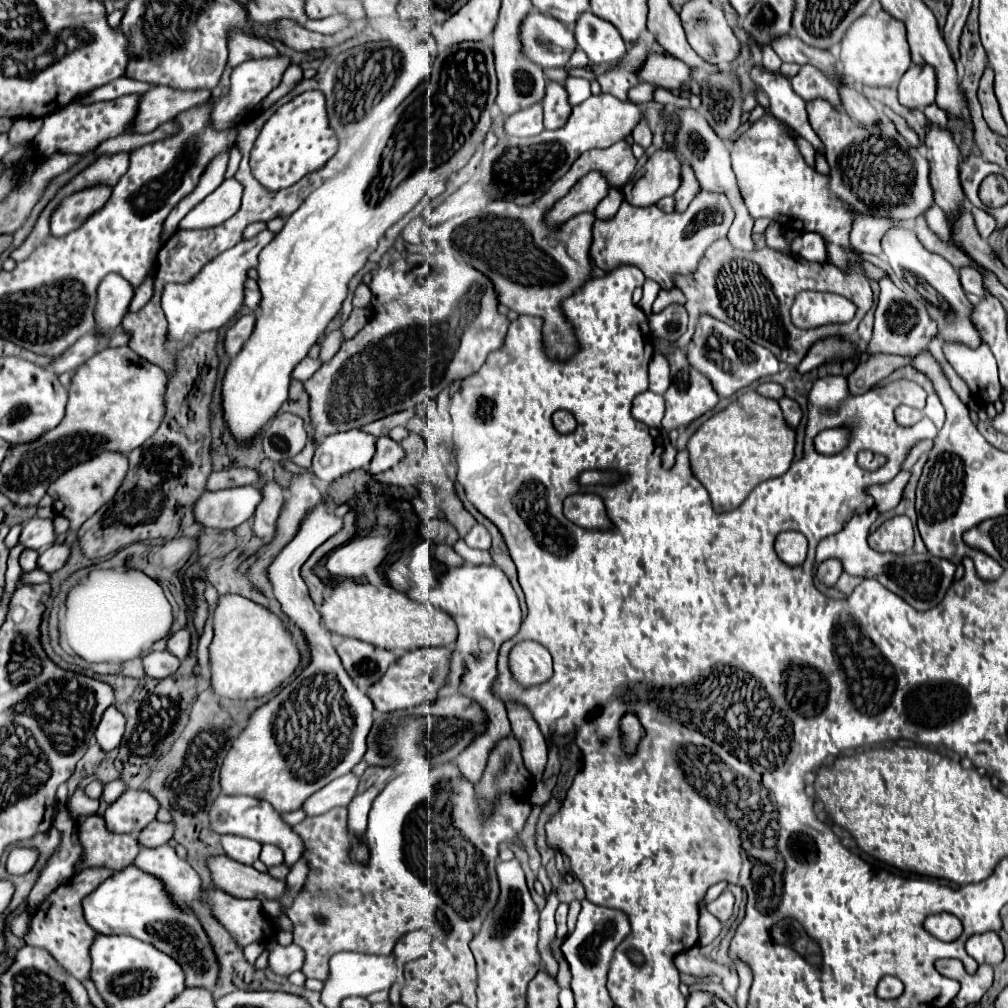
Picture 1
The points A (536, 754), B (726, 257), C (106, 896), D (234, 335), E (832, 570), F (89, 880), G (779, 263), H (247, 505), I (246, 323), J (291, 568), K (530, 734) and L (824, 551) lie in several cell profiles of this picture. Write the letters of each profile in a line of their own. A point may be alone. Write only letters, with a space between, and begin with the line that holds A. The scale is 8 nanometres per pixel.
A K
B G
C
D I
E
F
H
J
L

